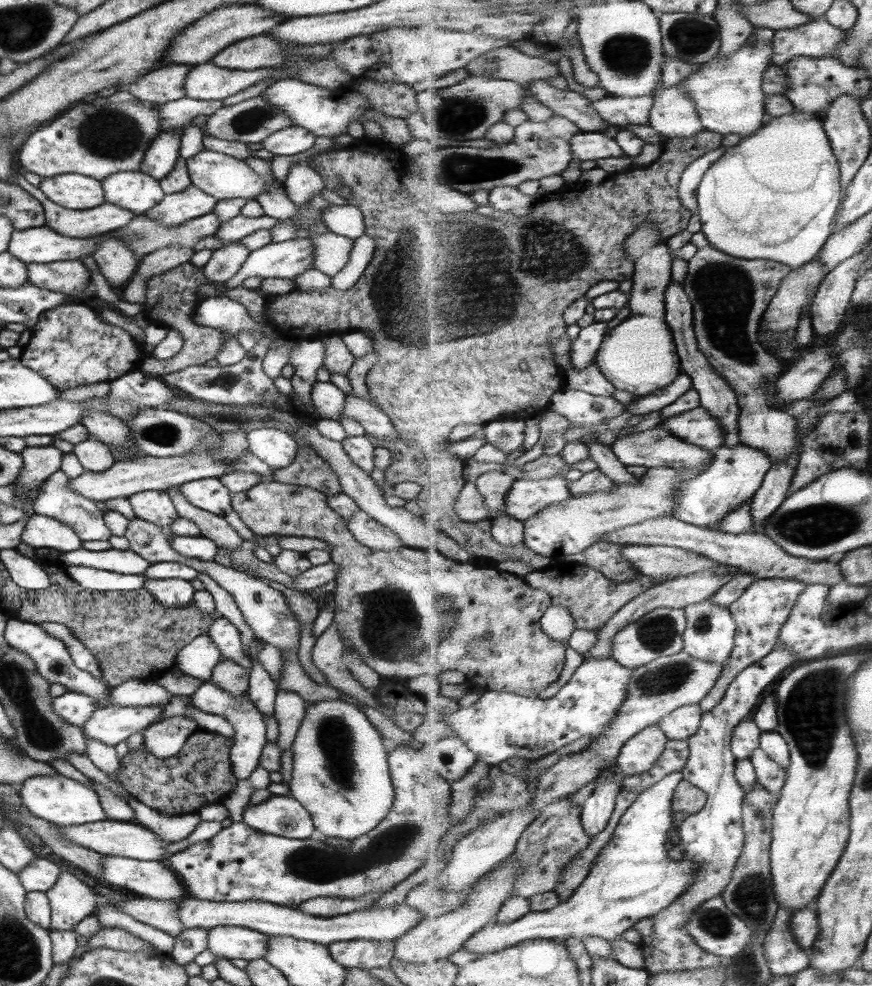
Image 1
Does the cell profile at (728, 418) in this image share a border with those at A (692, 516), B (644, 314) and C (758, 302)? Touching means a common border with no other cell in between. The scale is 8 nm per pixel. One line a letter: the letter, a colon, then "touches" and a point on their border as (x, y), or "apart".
A: touches (732, 447)
B: touches (671, 328)
C: touches (696, 336)

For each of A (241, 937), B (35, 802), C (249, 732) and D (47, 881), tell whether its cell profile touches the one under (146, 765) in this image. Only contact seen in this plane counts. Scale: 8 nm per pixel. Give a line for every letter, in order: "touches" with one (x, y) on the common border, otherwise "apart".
A: apart
B: apart
C: touches (230, 761)
D: apart

